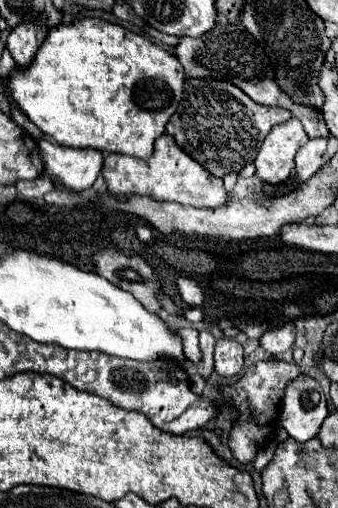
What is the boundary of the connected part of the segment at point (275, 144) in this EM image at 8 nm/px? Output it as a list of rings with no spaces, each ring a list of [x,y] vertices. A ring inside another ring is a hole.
[[[290,118],[288,122],[272,128],[254,160],[256,176],[268,184],[284,182],[294,170],[294,156],[298,148],[306,142],[308,136],[298,118]]]

